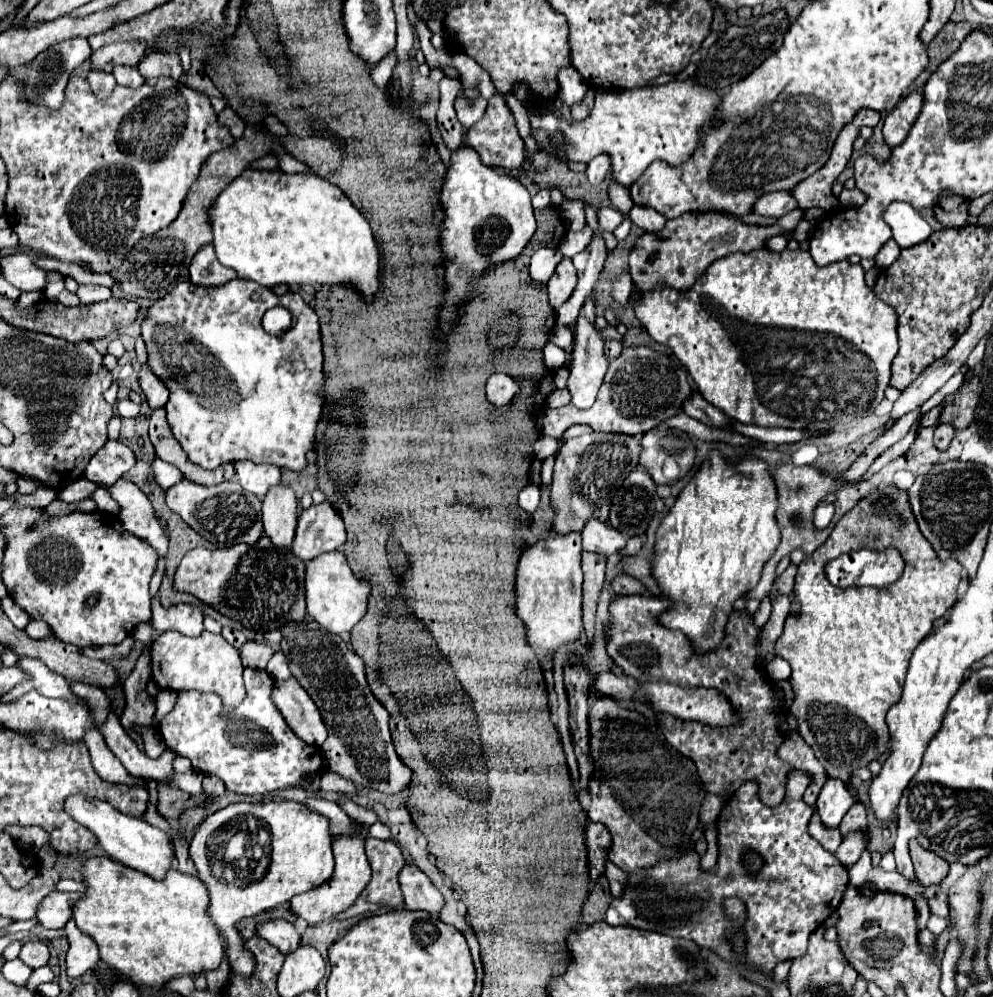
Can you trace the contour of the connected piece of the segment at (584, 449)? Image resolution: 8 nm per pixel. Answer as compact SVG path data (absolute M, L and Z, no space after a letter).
M585 434L563 442L551 482L551 506L555 510L553 530L557 534L569 534L581 532L591 518L607 522L611 494L615 494L625 478L639 466L639 454L641 442L625 434Z

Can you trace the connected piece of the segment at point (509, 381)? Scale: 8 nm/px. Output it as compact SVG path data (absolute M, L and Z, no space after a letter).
M493 374L487 380L487 400L493 406L509 404L515 398L517 392L519 392L517 382L511 376L507 376L507 374Z

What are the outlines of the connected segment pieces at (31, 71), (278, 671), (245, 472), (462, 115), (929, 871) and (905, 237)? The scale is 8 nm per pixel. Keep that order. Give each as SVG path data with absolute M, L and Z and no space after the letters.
M73 36L67 38L63 42L53 44L51 48L47 48L45 52L37 54L29 64L27 64L27 72L23 76L23 92L21 98L25 98L25 102L29 102L31 106L45 106L49 110L57 110L61 106L61 102L65 100L65 88L67 82L71 78L71 74L91 56L91 46L87 42L85 36Z
M275 652L273 658L269 660L267 664L267 672L277 680L277 682L283 682L283 680L289 680L291 678L291 672L289 672L289 666L287 666L287 658L283 652Z
M235 462L237 478L243 490L255 494L257 498L265 498L269 488L277 486L281 482L281 470L277 466L265 466L265 464L253 464L253 462Z
M461 93L457 95L454 101L457 118L465 128L473 126L473 122L477 122L477 120L483 116L485 106L487 106L485 98L475 98L475 100L471 102Z
M915 840L909 842L909 850L911 850L913 866L915 866L915 876L921 884L925 884L925 886L939 884L947 876L949 864L943 858L939 858L937 854L925 850Z
M893 202L891 206L887 206L883 212L883 220L891 226L895 242L901 248L911 248L915 244L921 244L933 232L933 228L921 218L921 214L905 202Z

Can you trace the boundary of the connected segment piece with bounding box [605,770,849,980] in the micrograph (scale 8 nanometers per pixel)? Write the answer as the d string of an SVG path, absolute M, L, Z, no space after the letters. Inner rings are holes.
M805 770L789 774L787 794L775 808L765 806L757 798L757 786L753 786L753 782L741 786L717 818L717 866L709 872L701 872L697 852L685 852L679 860L667 860L657 864L657 868L631 874L623 898L611 900L605 922L609 926L631 926L651 932L677 932L677 938L693 940L733 962L727 938L729 926L721 916L721 900L725 896L739 896L747 906L747 960L755 968L775 972L775 978L783 980L791 966L785 960L805 954L809 934L837 910L849 884L847 868L835 854L827 852L811 838L807 830L815 810L805 804L803 794L811 782L813 778ZM745 850L755 850L765 858L759 876L749 876L745 872L741 864Z

